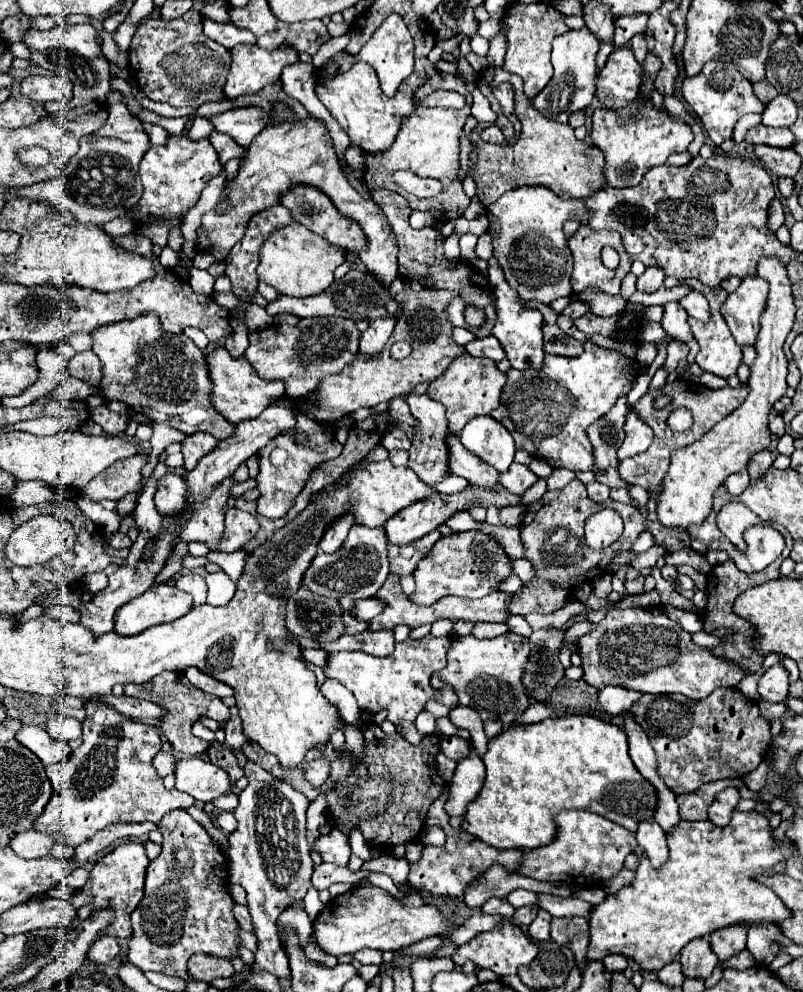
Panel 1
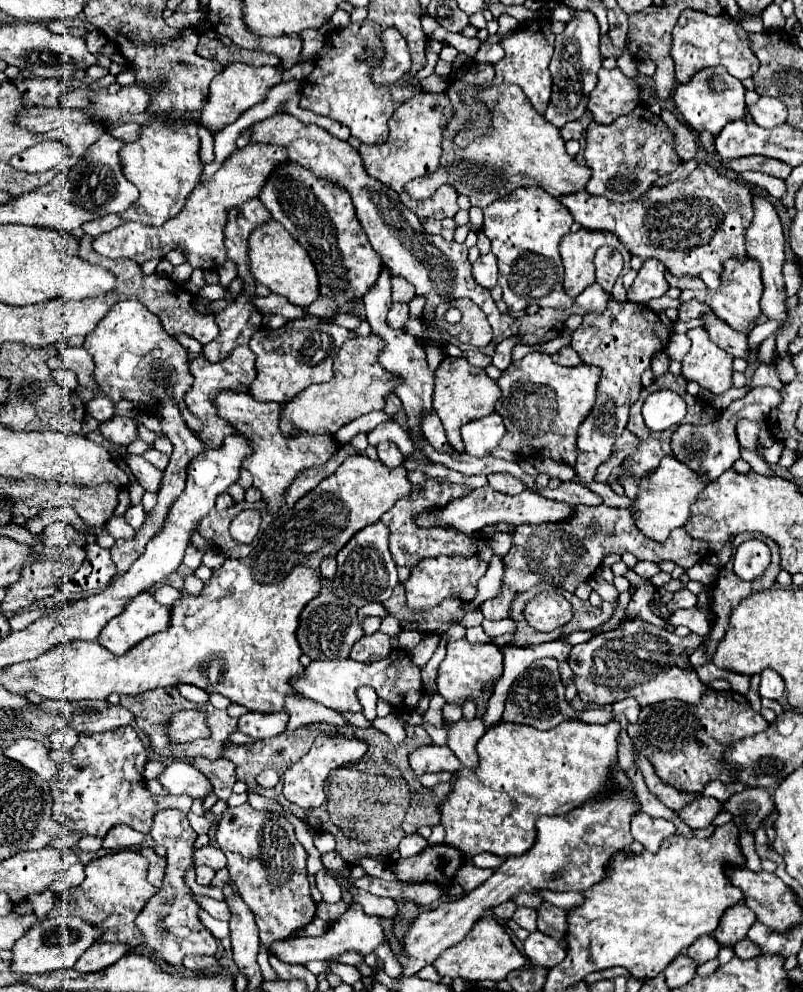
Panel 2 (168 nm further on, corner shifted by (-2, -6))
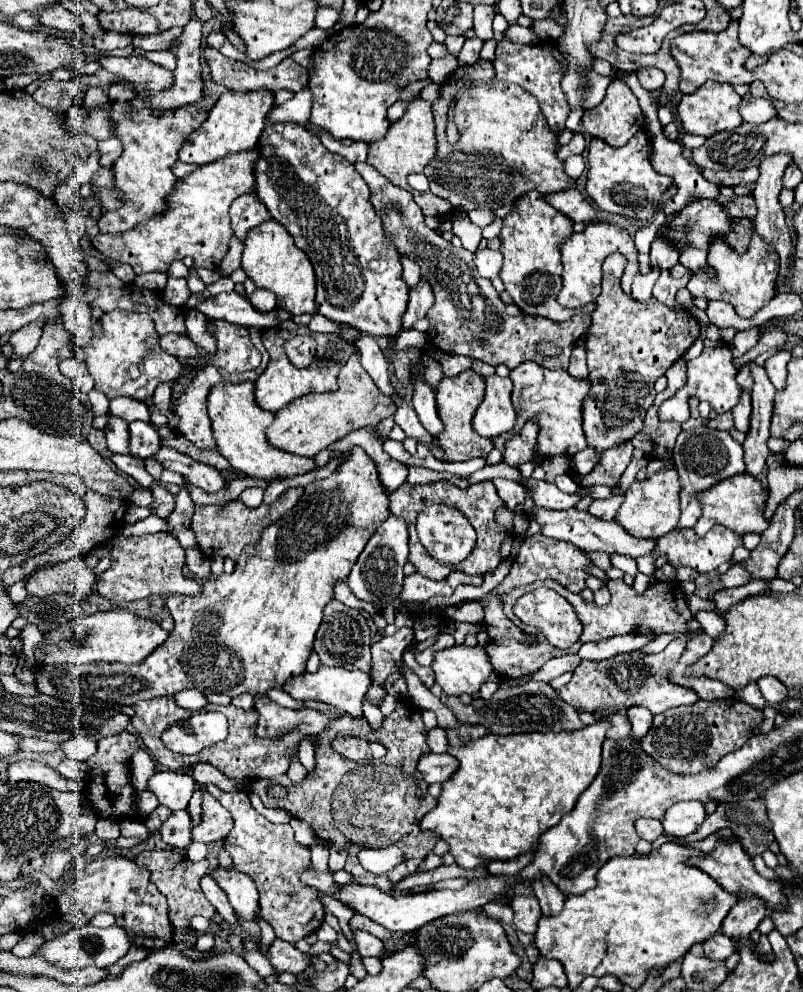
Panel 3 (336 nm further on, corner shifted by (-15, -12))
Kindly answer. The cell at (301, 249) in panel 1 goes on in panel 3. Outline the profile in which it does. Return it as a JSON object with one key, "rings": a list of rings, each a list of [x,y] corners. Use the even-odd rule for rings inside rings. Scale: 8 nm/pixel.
{"rings":[[[274,219],[264,221],[262,225],[248,231],[248,237],[244,241],[244,253],[242,253],[242,269],[256,283],[258,289],[272,291],[276,295],[276,305],[284,307],[288,313],[292,315],[316,313],[314,269],[308,257],[304,255],[304,251],[300,251],[292,243],[292,237],[288,235],[288,231]]]}

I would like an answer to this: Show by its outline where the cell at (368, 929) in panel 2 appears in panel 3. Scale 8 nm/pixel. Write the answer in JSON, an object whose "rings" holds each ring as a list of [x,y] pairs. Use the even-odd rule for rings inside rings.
{"rings":[[[276,939],[268,949],[268,961],[276,973],[302,973],[310,965],[310,955],[300,953],[292,943]]]}

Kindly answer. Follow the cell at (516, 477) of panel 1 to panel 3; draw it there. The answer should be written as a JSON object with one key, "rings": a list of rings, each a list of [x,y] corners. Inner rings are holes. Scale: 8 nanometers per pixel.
{"rings":[[[494,479],[492,481],[500,499],[514,511],[514,513],[520,513],[522,511],[522,503],[524,503],[524,495],[526,495],[526,489],[522,485],[518,485],[516,481],[510,481],[510,479]]]}

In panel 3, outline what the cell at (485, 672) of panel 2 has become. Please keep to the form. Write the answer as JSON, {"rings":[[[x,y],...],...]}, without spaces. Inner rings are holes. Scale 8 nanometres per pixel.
{"rings":[[[452,645],[434,653],[432,671],[444,695],[476,693],[480,685],[494,673],[484,647]]]}

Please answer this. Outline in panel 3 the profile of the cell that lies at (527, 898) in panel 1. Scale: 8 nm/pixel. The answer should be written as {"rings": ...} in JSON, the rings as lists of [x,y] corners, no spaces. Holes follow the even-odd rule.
{"rings":[[[488,903],[482,907],[484,913],[496,921],[502,921],[502,923],[512,923],[512,909],[508,905],[500,905],[500,903]]]}

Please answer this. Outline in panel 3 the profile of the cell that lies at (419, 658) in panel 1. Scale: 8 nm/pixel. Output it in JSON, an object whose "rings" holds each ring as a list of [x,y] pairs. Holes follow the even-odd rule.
{"rings":[[[320,665],[316,673],[302,673],[294,679],[290,679],[288,683],[284,683],[284,691],[298,701],[322,701],[326,705],[332,705],[336,709],[340,709],[342,713],[348,713],[352,717],[362,717],[362,699],[366,695],[366,691],[370,689],[372,679],[362,673],[362,671],[346,671],[340,667],[324,667]]]}

